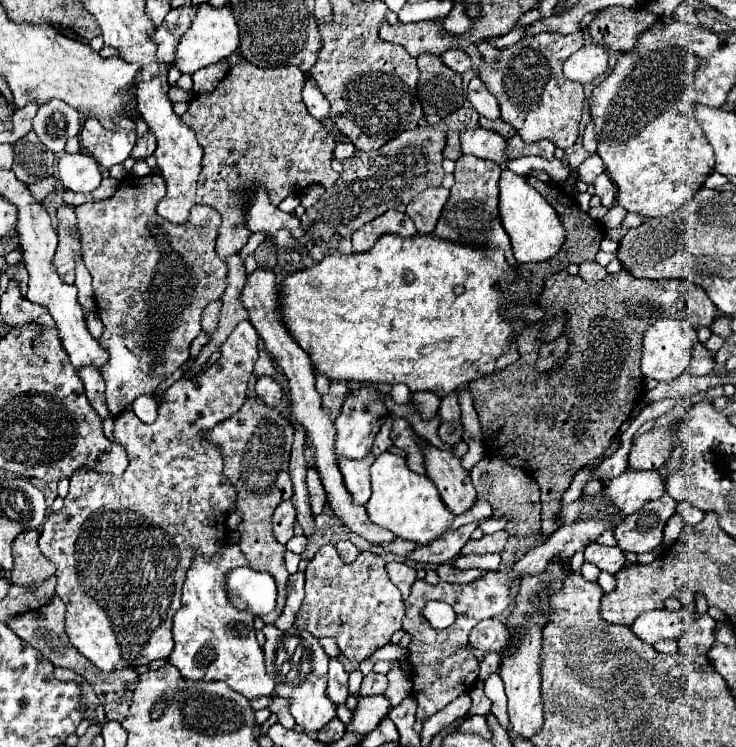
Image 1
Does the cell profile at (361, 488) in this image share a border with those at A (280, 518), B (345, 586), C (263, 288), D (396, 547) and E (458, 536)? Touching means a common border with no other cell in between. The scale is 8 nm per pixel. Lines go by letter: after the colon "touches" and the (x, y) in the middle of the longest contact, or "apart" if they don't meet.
A: apart
B: apart
C: touches (346, 487)
D: apart
E: apart

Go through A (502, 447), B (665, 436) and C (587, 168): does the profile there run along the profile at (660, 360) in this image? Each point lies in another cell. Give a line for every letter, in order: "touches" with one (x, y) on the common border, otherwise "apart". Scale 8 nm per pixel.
A: touches (670, 317)
B: apart
C: apart

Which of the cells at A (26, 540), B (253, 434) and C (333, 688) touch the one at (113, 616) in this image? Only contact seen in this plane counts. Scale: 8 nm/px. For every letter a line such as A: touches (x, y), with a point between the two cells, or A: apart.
A: touches (45, 555)
B: touches (221, 452)
C: apart

